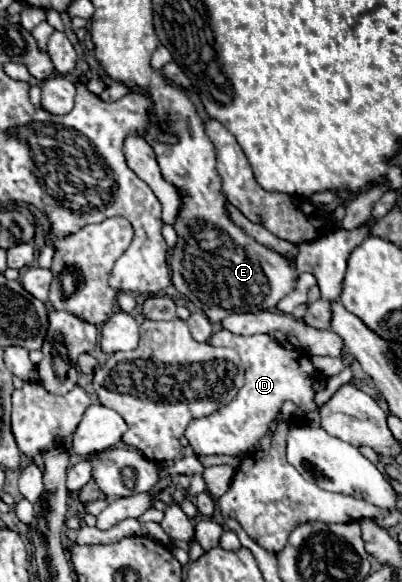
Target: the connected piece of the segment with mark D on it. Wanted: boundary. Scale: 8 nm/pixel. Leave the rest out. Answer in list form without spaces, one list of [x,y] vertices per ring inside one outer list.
[[[224,328],[212,334],[210,344],[234,348],[246,366],[246,374],[244,386],[228,406],[216,410],[212,416],[190,420],[184,436],[196,454],[244,454],[266,434],[268,424],[276,418],[286,400],[292,400],[304,412],[318,410],[318,404],[314,402],[316,392],[312,388],[316,380],[316,368],[308,350],[284,348],[268,334],[236,336]]]

